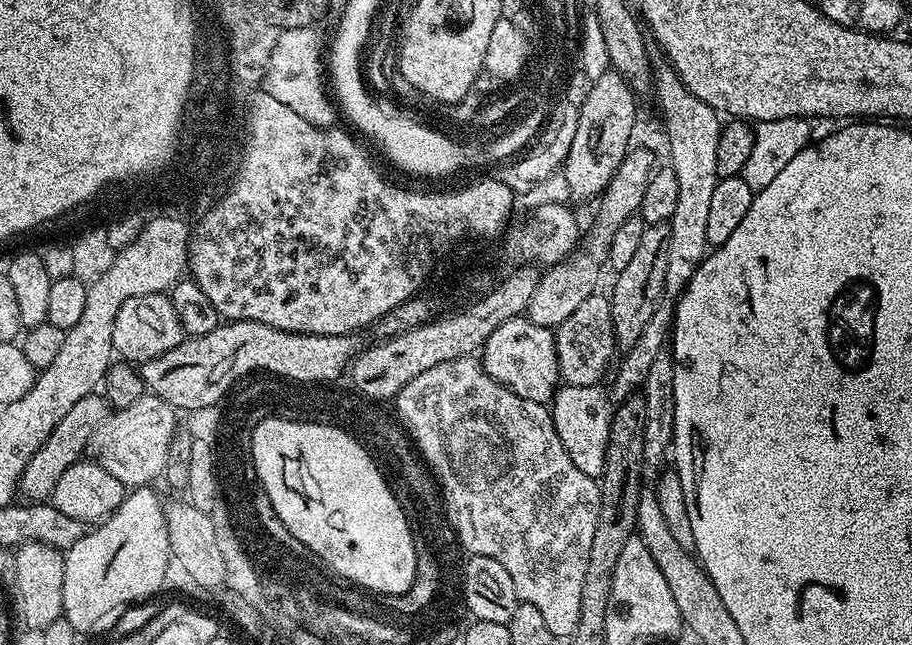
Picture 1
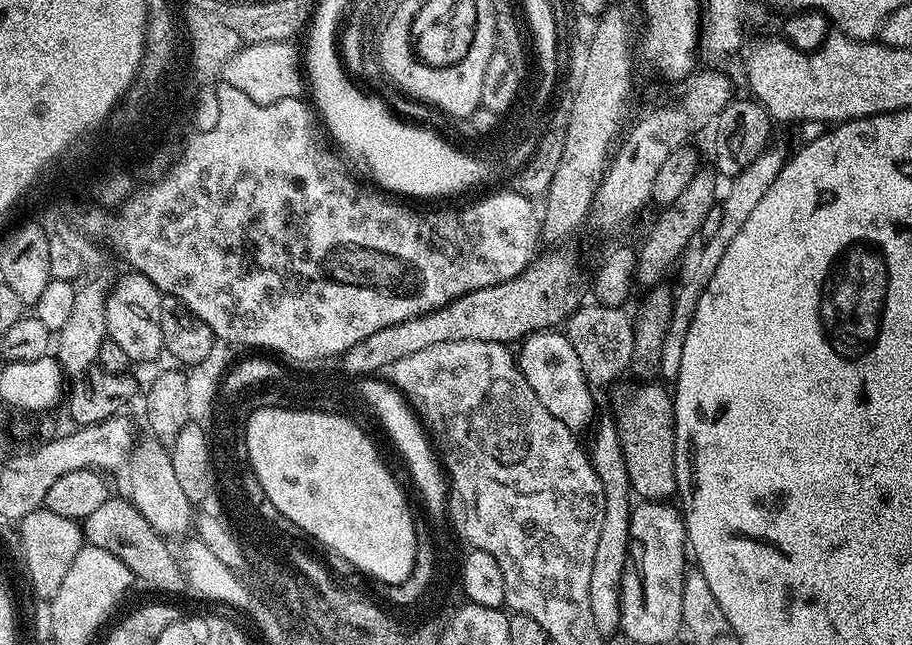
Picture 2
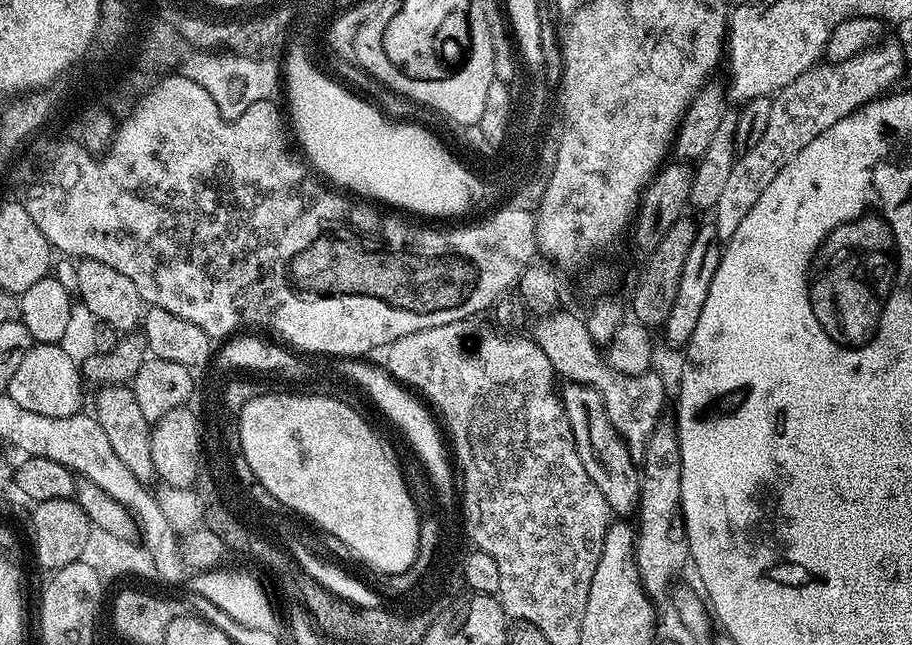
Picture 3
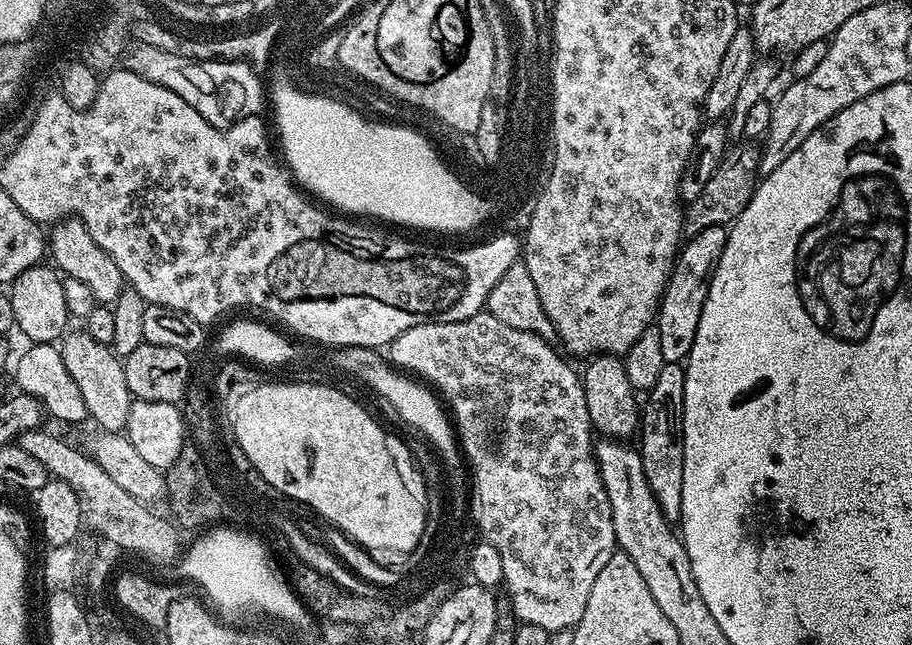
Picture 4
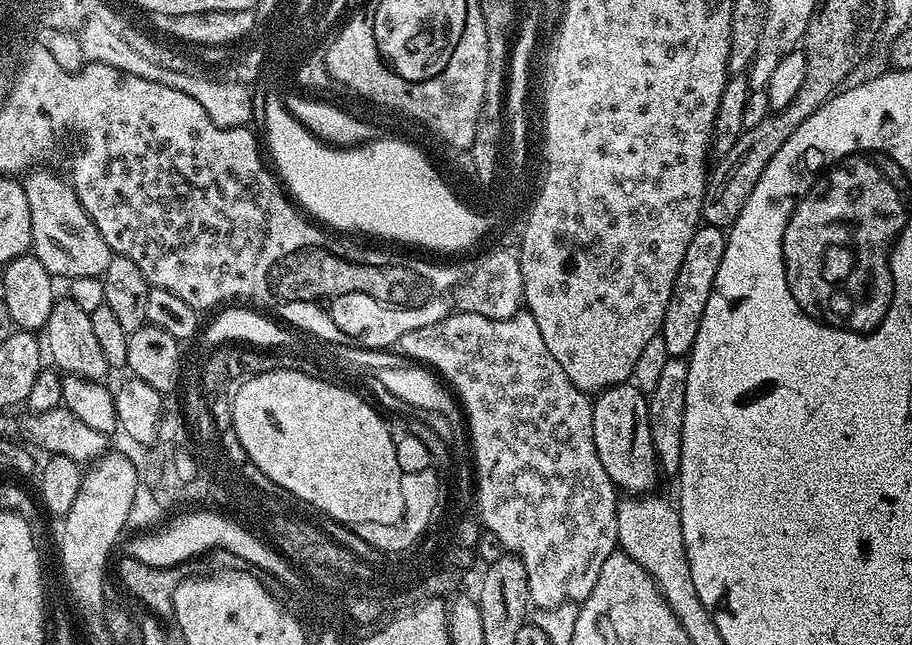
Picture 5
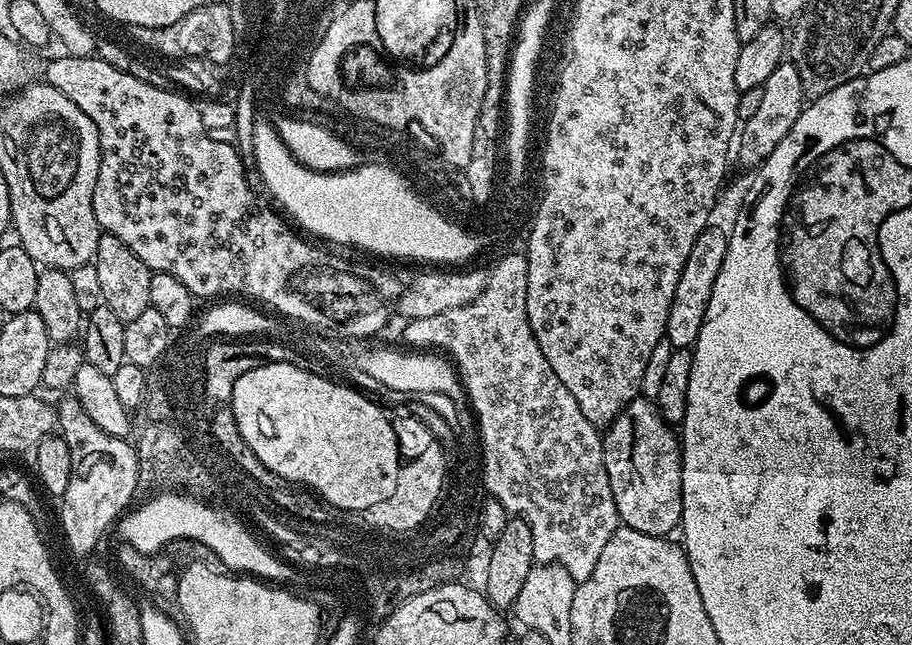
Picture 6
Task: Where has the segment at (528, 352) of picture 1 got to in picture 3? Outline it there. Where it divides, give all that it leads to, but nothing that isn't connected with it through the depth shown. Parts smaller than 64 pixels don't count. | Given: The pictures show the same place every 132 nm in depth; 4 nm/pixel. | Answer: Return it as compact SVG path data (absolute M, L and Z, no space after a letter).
M565 383L559 389L560 400L566 410L566 418L570 422L570 430L574 434L574 446L578 450L578 458L582 458L582 467L590 474L590 482L602 490L613 513L620 518L628 518L640 506L641 469L632 461L633 451L628 443L614 430L614 422L610 422L610 414L606 414L606 406L602 406L602 394L589 384Z

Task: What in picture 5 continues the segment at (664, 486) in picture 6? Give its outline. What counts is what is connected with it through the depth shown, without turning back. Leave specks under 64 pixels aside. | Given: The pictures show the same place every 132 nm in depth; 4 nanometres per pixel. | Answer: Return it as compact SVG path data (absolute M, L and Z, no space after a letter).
M619 384L605 388L592 400L594 446L610 482L624 494L648 494L653 491L656 479L661 479L660 463L654 454L654 438L650 438L648 397L637 390L635 384Z

